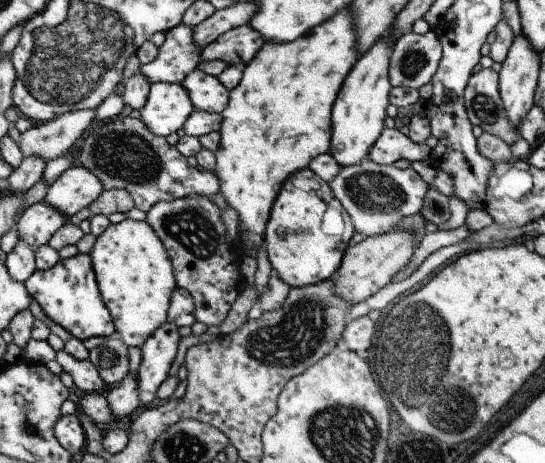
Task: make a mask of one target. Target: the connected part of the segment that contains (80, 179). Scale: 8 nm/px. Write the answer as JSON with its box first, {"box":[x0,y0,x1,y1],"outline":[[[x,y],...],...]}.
{"box":[42,166,103,218],"outline":[[[72,166],[47,188],[42,202],[56,207],[70,218],[102,191],[103,184],[86,167]]]}

